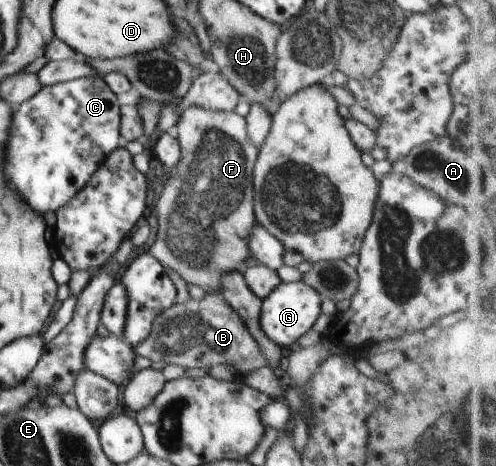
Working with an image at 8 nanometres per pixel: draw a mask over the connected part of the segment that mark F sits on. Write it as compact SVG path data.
M187 108L173 129L181 157L171 168L170 178L156 202L158 233L149 252L165 269L174 270L188 284L196 284L206 292L220 295L221 279L226 273L242 272L240 267L251 257L249 236L258 224L254 214L255 190L253 168L259 150L250 142L247 120L234 111L209 111Z

